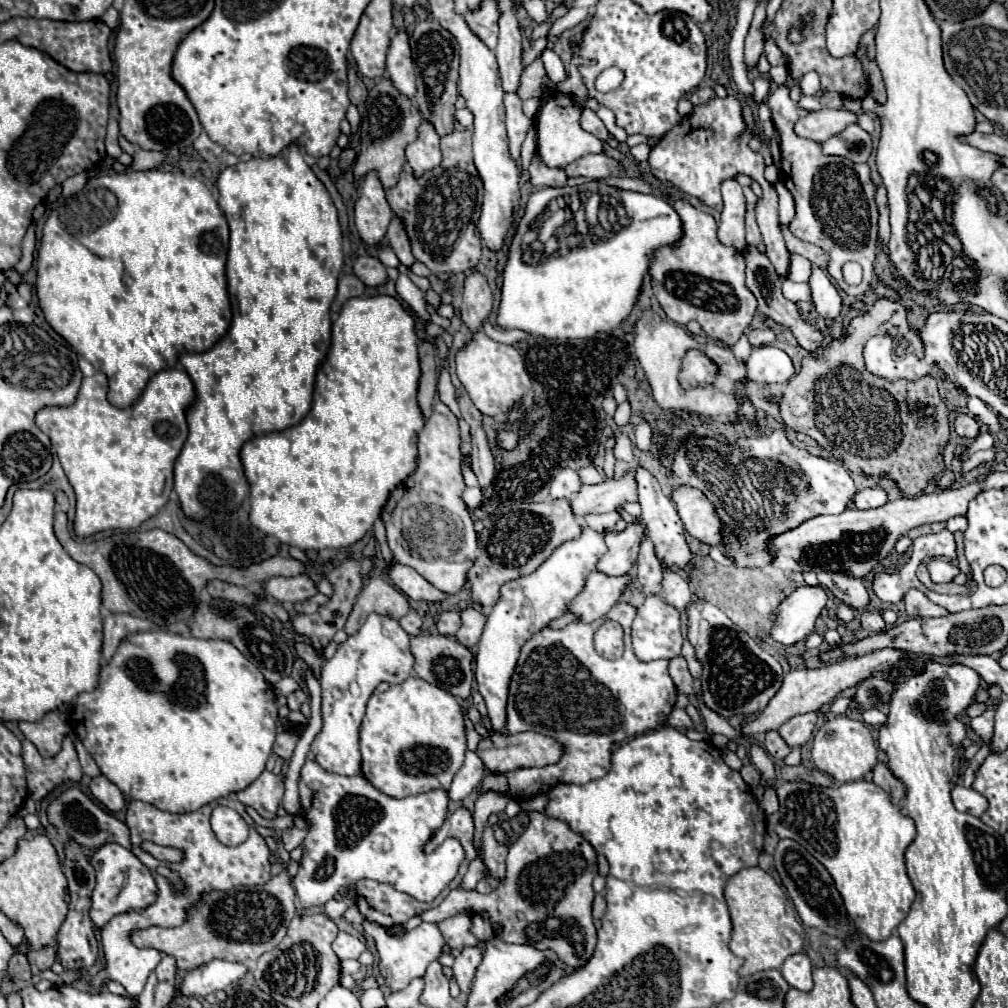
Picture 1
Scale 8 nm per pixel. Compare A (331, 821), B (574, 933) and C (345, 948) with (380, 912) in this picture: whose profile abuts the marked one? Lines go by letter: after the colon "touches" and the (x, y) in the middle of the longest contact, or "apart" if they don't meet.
A: touches (398, 890)
B: touches (435, 906)
C: apart

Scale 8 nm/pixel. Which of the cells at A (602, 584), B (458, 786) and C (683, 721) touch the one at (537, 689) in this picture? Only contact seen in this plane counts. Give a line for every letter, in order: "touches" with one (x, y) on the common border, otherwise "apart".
A: touches (598, 618)
B: touches (481, 781)
C: touches (669, 714)

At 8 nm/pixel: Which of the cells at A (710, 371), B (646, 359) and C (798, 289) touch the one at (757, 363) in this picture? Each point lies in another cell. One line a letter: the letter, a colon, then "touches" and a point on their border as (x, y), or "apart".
A: apart
B: touches (745, 370)
C: apart

